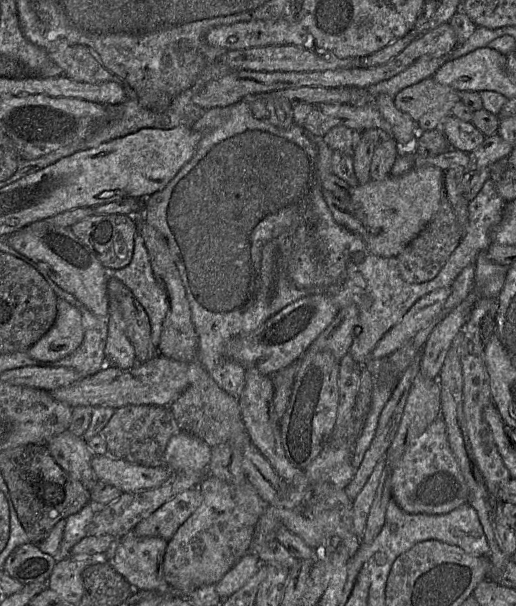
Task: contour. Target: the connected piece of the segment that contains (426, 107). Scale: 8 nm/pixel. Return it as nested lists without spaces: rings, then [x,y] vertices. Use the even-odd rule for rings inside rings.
[[[433,78],[424,79],[398,92],[393,98],[395,107],[409,115],[417,124],[419,132],[438,129],[444,118],[452,115],[453,106],[460,101],[459,92],[449,86],[442,85]]]

